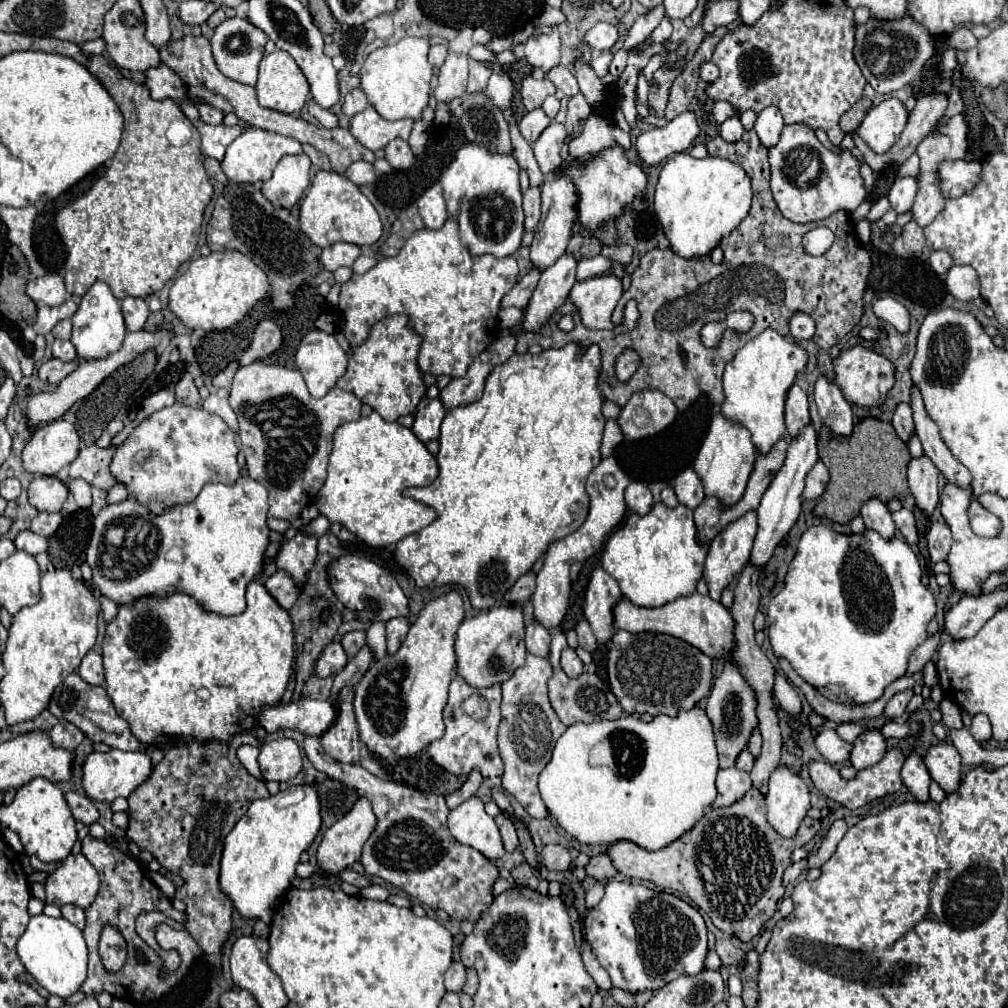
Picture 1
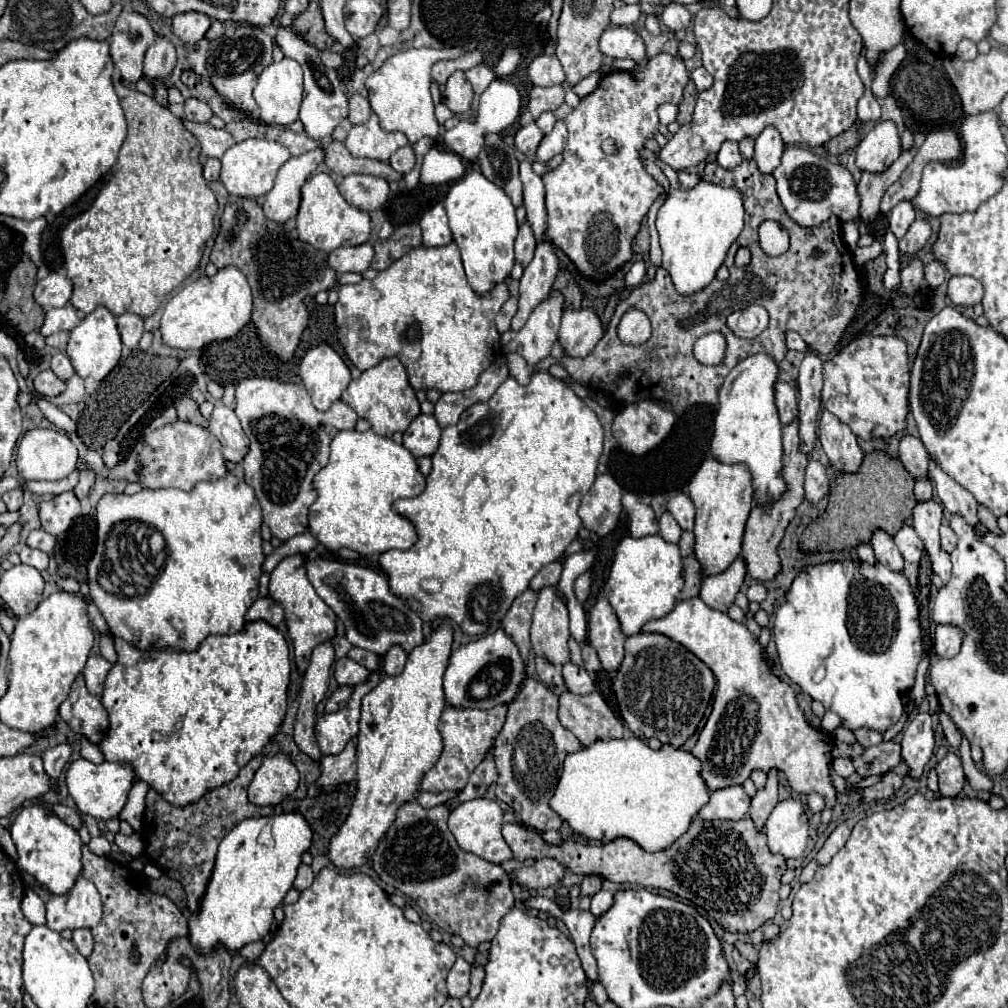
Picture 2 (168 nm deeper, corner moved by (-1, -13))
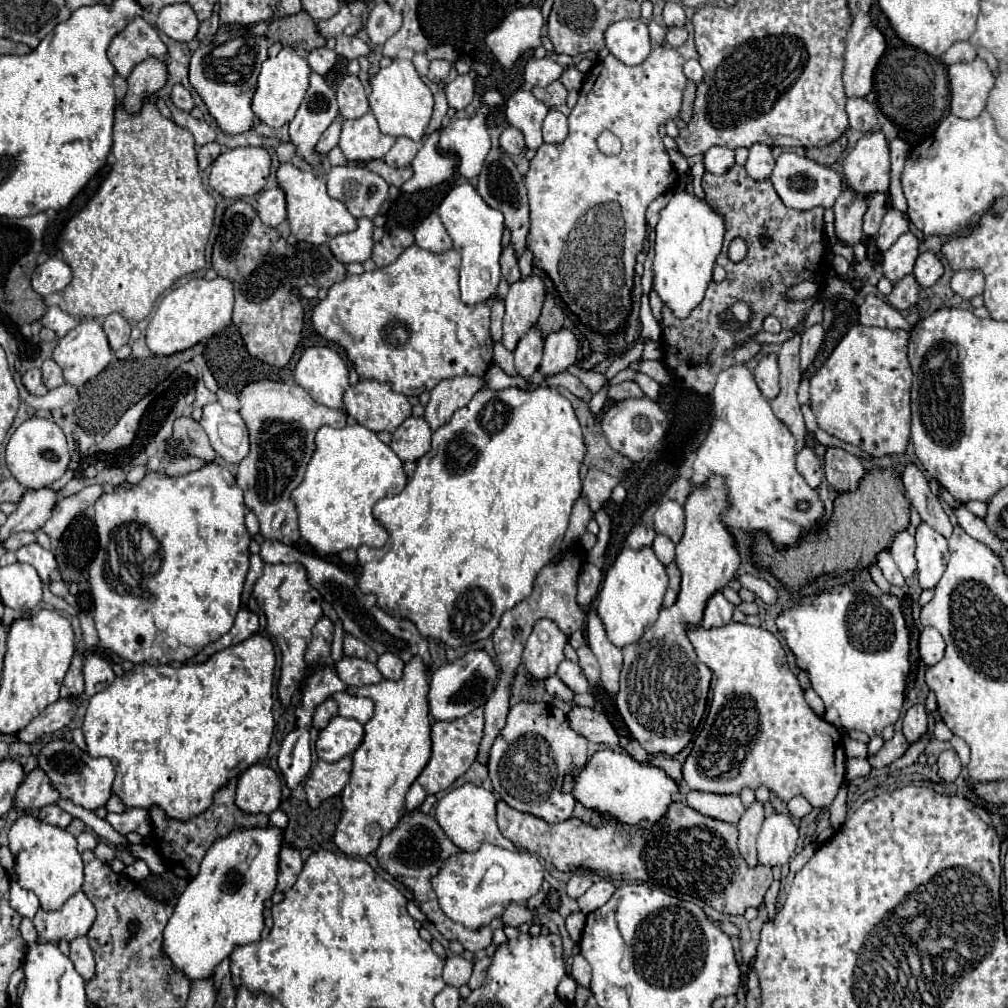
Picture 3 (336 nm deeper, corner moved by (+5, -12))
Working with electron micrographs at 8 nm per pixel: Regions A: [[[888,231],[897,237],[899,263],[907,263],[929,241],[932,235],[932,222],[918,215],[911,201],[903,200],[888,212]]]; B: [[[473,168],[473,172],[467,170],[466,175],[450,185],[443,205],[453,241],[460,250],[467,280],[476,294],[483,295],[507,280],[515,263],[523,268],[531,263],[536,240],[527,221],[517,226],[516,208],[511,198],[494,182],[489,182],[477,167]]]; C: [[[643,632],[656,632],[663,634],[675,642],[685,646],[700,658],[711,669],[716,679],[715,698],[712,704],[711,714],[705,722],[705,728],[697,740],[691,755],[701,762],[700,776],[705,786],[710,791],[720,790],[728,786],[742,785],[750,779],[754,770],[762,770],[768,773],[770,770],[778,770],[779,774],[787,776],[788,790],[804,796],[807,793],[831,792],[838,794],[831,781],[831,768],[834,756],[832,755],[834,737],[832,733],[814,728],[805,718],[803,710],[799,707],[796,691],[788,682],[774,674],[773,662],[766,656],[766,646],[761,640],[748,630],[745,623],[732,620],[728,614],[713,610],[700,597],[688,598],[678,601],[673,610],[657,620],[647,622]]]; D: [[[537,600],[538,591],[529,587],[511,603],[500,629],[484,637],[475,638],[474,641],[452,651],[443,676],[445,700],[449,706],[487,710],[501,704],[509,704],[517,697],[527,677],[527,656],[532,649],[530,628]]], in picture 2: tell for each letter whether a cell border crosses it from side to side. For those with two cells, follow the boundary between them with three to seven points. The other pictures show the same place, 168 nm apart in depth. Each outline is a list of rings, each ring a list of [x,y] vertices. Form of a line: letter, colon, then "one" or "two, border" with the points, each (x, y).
A: two, border (918, 215), (908, 228), (898, 241)
B: two, border (519, 227), (513, 244), (513, 259), (516, 262)
C: one
D: two, border (500, 629), (514, 643), (525, 665)

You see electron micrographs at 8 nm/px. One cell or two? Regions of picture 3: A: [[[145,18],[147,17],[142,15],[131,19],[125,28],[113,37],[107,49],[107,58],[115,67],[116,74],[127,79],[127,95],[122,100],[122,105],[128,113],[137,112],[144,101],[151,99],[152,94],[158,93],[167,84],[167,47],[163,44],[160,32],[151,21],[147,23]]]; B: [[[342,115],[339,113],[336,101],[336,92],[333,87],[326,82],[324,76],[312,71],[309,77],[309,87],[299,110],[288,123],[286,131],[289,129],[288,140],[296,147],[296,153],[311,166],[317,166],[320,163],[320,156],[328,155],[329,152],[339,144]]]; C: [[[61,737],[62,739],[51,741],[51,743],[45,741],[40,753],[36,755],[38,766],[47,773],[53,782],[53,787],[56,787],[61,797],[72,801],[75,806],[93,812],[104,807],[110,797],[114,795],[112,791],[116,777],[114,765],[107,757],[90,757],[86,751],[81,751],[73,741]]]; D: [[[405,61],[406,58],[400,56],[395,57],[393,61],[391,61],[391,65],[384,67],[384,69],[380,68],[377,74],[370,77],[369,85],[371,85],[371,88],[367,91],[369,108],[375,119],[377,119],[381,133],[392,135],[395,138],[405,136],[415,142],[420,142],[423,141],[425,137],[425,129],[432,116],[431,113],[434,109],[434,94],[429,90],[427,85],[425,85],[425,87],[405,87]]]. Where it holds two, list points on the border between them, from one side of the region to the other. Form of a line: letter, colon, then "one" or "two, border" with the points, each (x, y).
A: two, border (164, 61), (156, 56), (148, 56), (132, 69), (128, 78)
B: two, border (339, 113), (320, 135), (314, 147), (320, 155)
C: one
D: one

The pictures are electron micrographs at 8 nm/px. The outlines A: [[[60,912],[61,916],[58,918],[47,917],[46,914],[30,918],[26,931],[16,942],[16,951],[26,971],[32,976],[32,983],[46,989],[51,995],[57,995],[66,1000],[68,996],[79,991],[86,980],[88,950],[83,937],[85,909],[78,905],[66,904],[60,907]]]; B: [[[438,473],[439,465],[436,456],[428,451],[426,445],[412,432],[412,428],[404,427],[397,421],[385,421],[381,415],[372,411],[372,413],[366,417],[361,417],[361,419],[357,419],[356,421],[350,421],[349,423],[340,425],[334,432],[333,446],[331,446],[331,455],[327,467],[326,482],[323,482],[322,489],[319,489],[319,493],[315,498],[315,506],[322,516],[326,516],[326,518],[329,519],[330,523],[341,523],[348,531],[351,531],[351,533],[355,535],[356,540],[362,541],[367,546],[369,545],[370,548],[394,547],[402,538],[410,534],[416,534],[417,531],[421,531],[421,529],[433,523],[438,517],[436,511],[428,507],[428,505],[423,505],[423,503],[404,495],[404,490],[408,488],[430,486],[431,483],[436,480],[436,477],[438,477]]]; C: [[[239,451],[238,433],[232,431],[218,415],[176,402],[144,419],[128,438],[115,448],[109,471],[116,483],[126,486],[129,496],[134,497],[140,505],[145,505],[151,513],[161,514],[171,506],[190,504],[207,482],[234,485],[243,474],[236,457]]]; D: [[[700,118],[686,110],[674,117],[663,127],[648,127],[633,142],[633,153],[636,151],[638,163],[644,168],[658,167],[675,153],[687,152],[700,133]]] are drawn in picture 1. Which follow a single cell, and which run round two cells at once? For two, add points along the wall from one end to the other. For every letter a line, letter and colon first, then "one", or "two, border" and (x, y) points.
A: two, border (60, 916), (63, 916), (82, 930)
B: one
C: one
D: one

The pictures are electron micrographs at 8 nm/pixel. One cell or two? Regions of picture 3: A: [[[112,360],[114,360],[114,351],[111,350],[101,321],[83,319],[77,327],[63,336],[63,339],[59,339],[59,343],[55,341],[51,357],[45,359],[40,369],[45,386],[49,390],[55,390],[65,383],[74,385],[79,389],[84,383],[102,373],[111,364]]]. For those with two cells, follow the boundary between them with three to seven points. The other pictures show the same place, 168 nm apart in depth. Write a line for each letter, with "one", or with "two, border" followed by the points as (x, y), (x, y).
A: two, border (51, 357), (62, 370), (65, 382)

